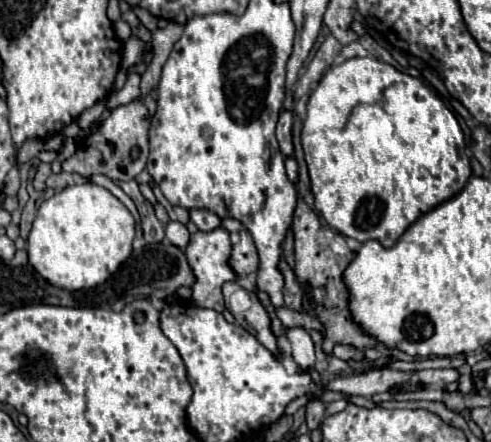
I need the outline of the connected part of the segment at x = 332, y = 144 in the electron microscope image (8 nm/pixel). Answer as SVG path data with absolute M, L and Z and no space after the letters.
M349 58L331 66L309 96L301 144L311 176L315 208L339 234L357 242L379 240L391 248L425 212L459 194L471 176L465 140L453 112L421 80L375 58Z

